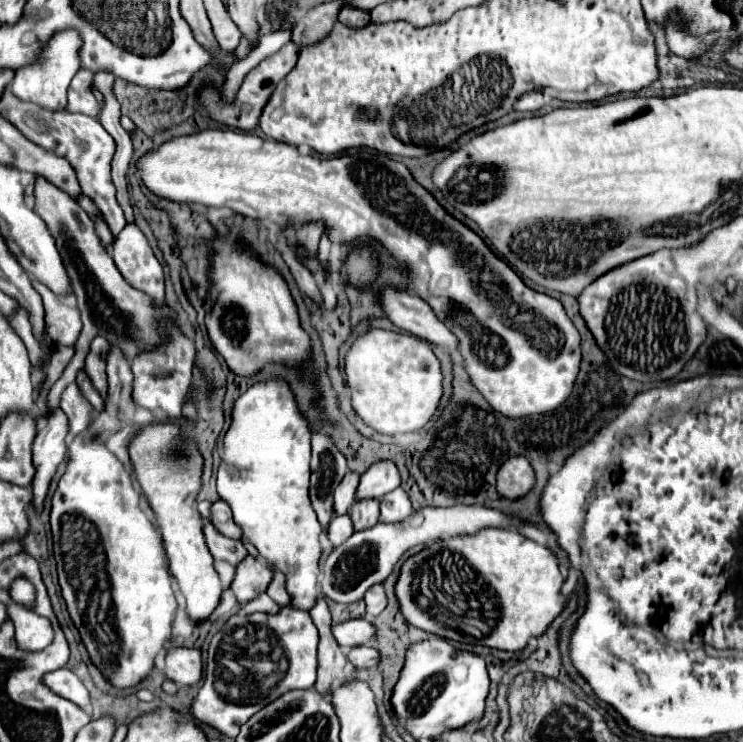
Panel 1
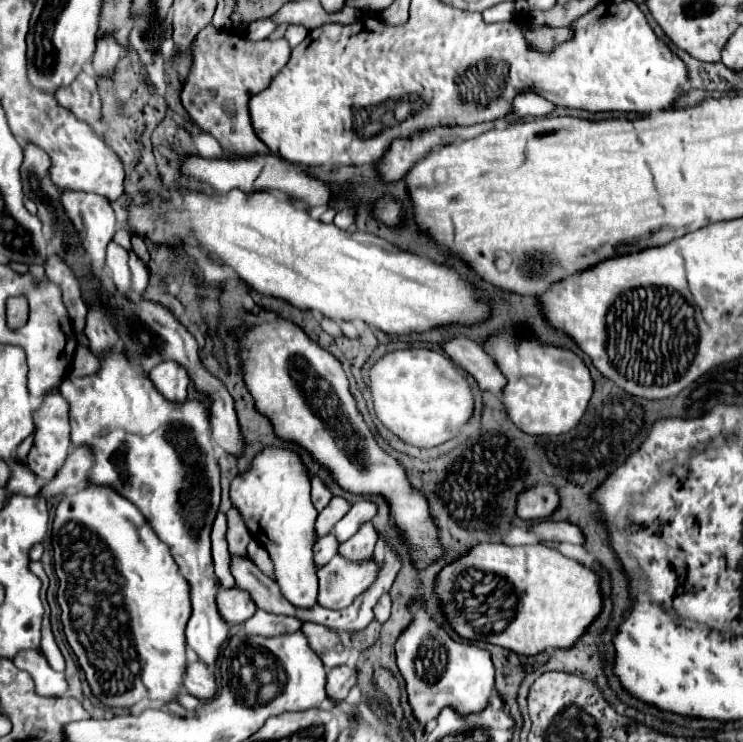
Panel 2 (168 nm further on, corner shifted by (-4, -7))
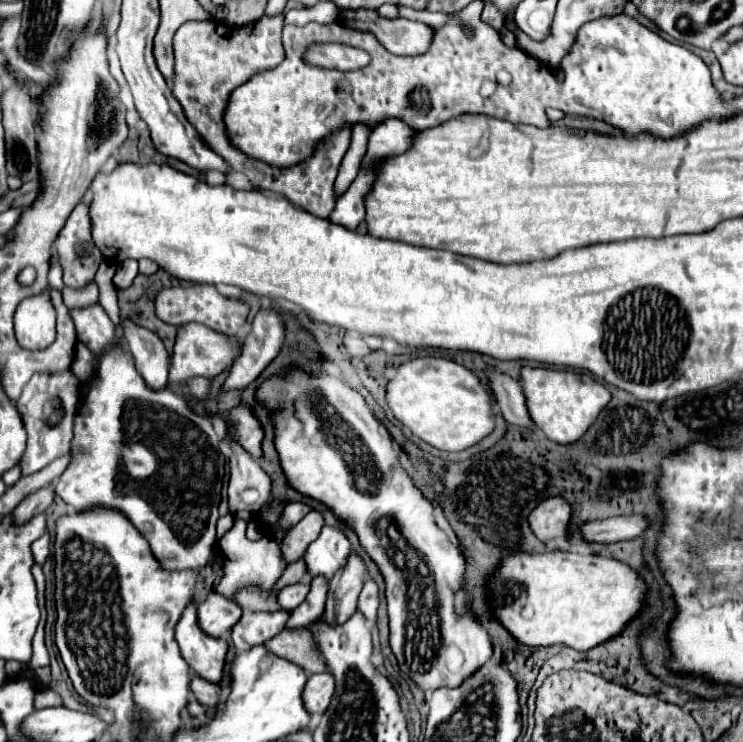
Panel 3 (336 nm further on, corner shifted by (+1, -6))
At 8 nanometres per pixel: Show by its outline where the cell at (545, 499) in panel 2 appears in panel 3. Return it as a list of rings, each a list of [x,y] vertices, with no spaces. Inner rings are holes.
[[[562,496],[544,498],[530,514],[528,524],[538,540],[546,542],[550,538],[564,538],[568,532],[570,506]]]

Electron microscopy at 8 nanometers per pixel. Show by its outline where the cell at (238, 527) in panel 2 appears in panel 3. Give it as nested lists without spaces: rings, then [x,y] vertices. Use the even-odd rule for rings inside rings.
[[[234,518],[234,526],[218,540],[218,550],[224,560],[224,576],[216,590],[226,598],[234,598],[236,590],[240,590],[240,586],[246,586],[246,584],[264,586],[264,588],[276,586],[276,582],[280,580],[282,572],[288,566],[288,562],[284,562],[282,558],[280,548],[276,546],[276,542],[272,542],[272,538],[264,536],[258,542],[252,542],[246,538],[246,528],[248,528],[246,520]]]

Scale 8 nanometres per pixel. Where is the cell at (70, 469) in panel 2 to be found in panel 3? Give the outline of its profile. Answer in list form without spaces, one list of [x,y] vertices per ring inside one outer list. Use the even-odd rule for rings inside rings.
[[[54,484],[46,486],[46,488],[40,488],[36,490],[34,494],[28,494],[16,508],[14,508],[14,518],[16,522],[26,522],[28,518],[36,516],[36,514],[42,514],[54,500],[56,492],[54,492]]]

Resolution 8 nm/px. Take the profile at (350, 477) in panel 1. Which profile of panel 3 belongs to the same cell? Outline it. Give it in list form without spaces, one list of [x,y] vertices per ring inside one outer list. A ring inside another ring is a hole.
[[[312,510],[296,526],[292,526],[292,530],[286,534],[280,546],[286,562],[296,562],[296,558],[300,558],[306,552],[310,542],[314,542],[320,536],[322,528],[324,528],[324,516],[320,510]]]

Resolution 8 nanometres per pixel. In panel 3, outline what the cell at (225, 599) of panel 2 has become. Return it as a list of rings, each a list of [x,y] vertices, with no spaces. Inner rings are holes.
[[[210,592],[208,598],[198,606],[198,624],[206,634],[214,638],[226,638],[240,616],[240,606],[218,592]]]

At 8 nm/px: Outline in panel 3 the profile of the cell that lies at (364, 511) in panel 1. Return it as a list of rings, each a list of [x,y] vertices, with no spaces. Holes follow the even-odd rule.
[[[352,550],[350,556],[346,558],[344,568],[340,568],[330,580],[324,618],[332,624],[346,622],[346,618],[356,610],[360,590],[368,578],[370,576],[364,558]]]

